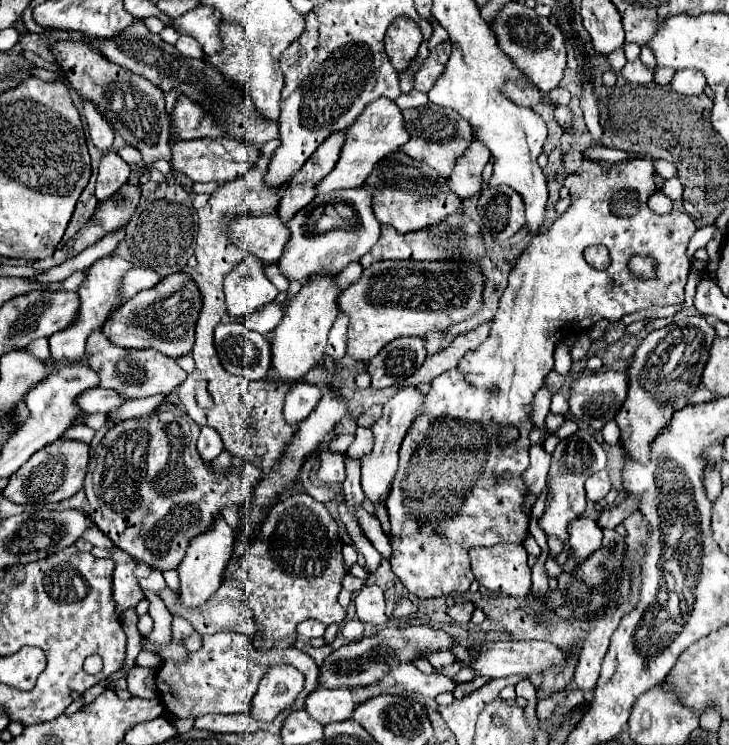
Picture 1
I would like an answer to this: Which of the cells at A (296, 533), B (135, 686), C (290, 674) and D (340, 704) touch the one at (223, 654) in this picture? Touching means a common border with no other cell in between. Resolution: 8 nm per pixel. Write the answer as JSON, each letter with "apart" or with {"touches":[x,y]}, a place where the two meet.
{"A":{"touches":[267,648]},"B":{"touches":[155,684]},"C":{"touches":[264,675]},"D":{"touches":[307,696]}}

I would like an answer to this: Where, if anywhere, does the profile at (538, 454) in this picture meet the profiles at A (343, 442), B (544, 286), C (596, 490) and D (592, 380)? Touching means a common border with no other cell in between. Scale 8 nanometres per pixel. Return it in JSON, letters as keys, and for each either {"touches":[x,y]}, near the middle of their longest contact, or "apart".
{"A":"apart","B":{"touches":[524,479]},"C":"apart","D":"apart"}

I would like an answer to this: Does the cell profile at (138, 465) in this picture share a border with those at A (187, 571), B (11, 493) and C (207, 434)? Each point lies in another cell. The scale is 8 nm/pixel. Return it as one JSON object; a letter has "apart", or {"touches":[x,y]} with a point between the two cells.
{"A":{"touches":[196,536]},"B":{"touches":[86,473]},"C":{"touches":[197,448]}}

